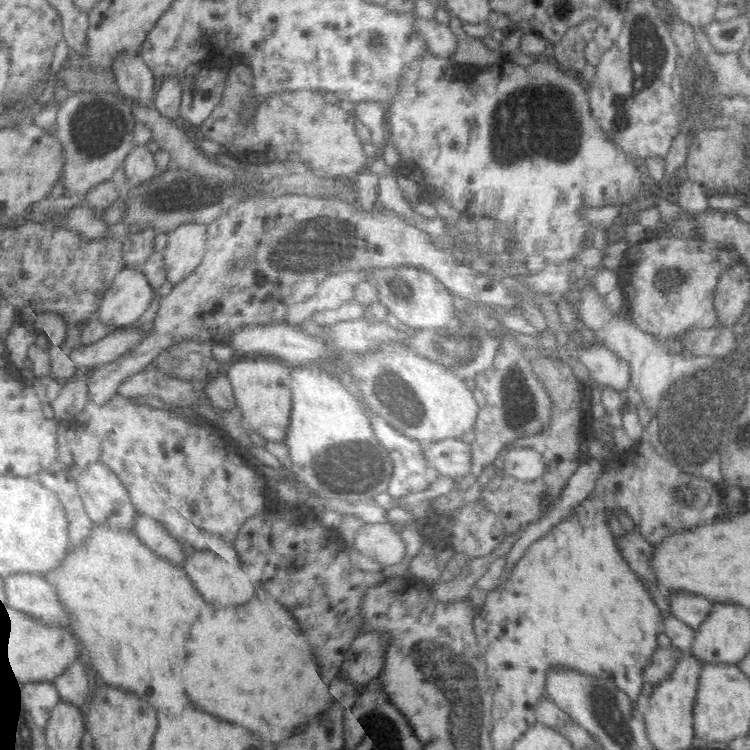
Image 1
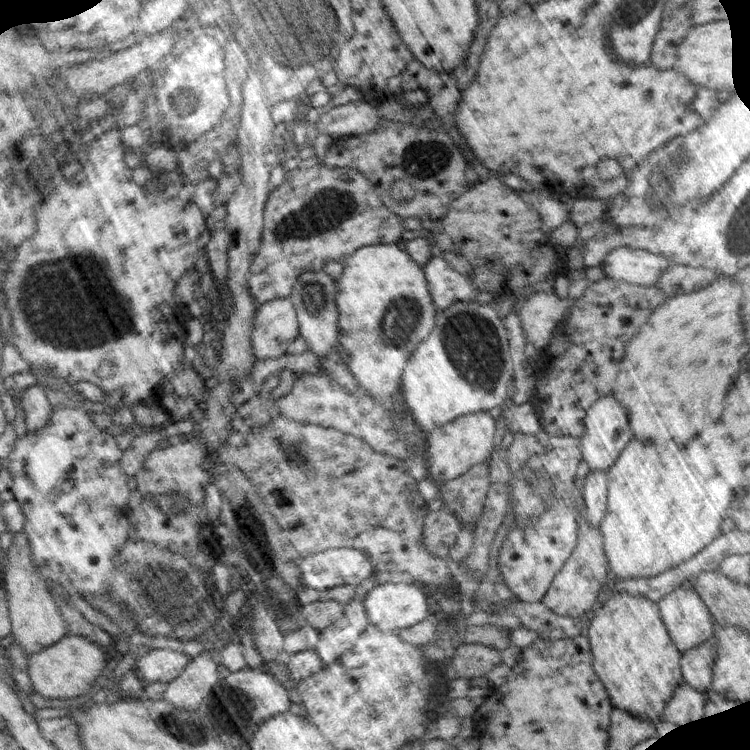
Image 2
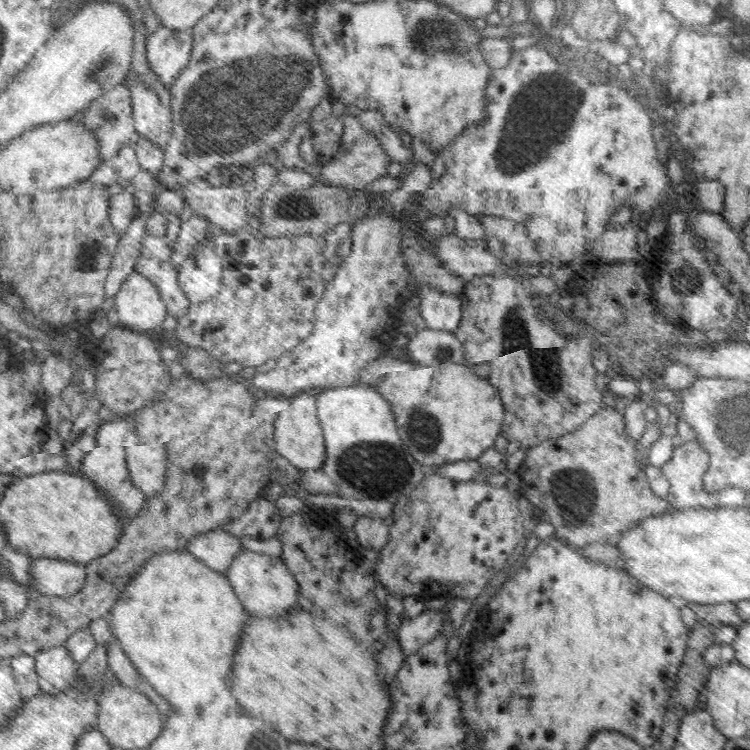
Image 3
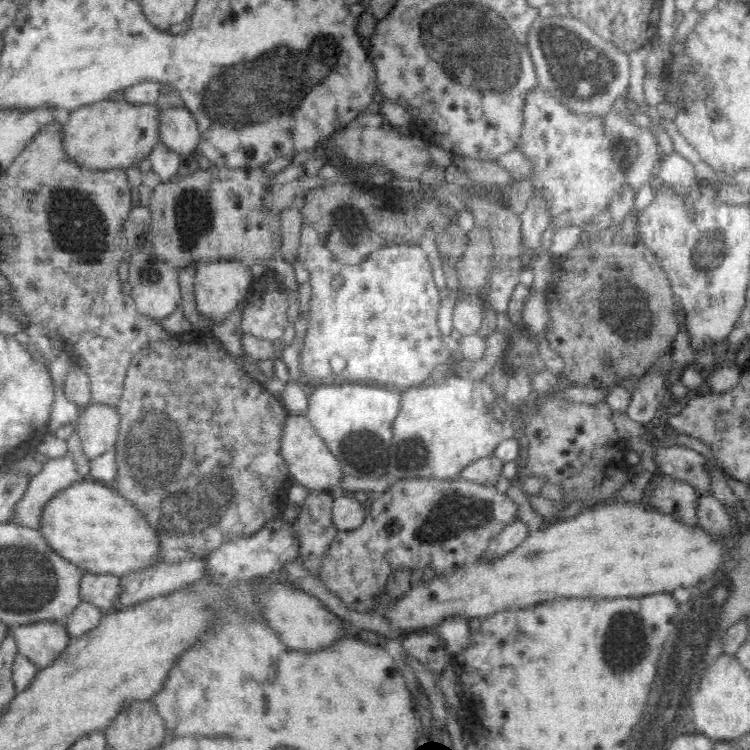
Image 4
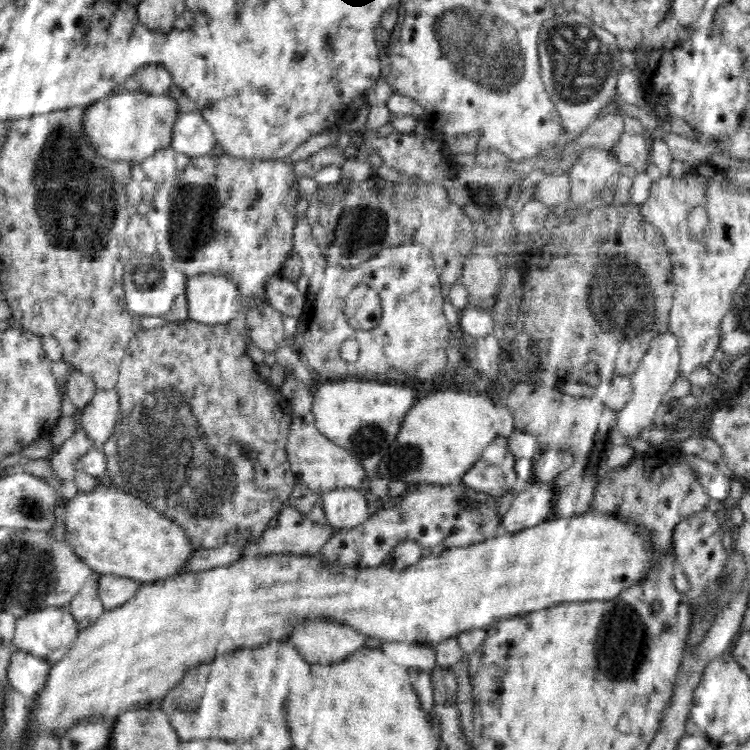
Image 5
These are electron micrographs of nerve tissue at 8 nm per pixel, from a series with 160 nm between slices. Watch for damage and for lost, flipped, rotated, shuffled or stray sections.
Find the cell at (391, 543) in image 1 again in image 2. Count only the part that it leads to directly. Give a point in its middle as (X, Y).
(541, 313)

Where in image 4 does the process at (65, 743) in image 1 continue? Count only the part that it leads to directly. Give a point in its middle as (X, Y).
(42, 642)

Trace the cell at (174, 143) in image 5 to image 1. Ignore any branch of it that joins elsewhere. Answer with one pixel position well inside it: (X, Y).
(133, 76)

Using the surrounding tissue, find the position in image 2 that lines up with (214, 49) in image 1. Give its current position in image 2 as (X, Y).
(128, 633)

